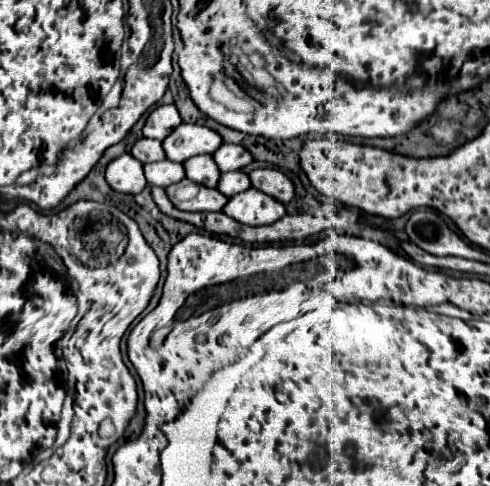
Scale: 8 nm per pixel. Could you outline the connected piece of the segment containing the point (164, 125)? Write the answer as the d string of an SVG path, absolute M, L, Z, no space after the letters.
M160 105L160 107L156 107L156 109L148 115L142 133L144 133L144 137L162 141L162 139L164 139L166 135L170 135L170 131L174 131L174 127L178 127L180 123L182 123L182 119L180 119L180 115L178 115L178 111L176 111L174 105Z

